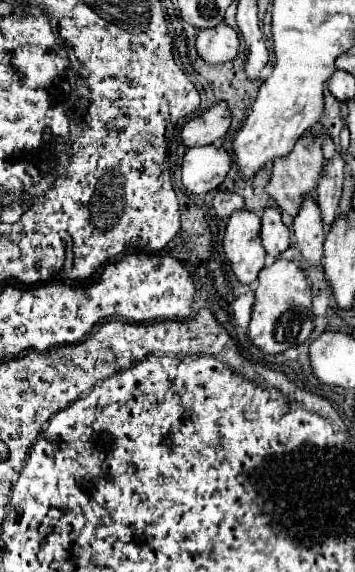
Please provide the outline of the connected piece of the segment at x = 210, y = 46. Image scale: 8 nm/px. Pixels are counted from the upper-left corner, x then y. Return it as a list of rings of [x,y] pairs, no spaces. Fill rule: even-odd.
[[[224,22],[216,28],[198,30],[196,50],[200,58],[208,64],[224,64],[234,60],[238,54],[238,48],[240,48],[238,34]]]

